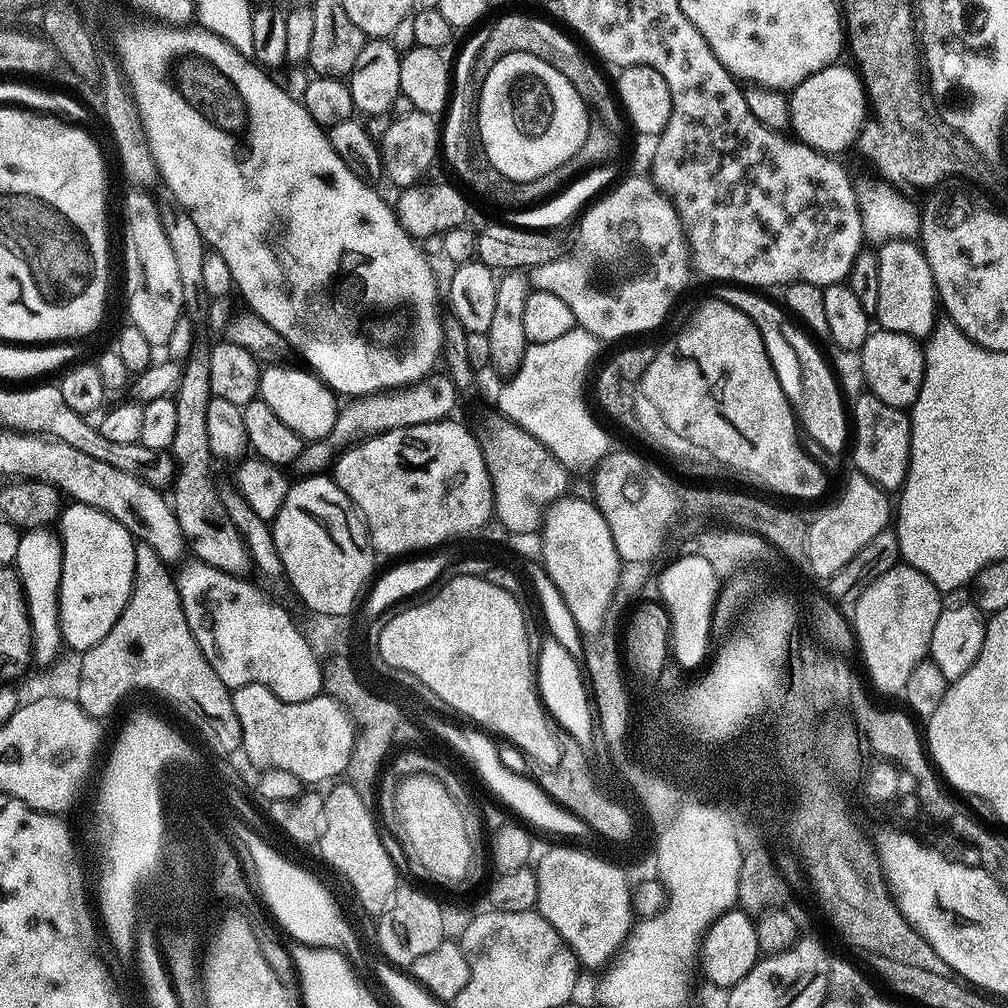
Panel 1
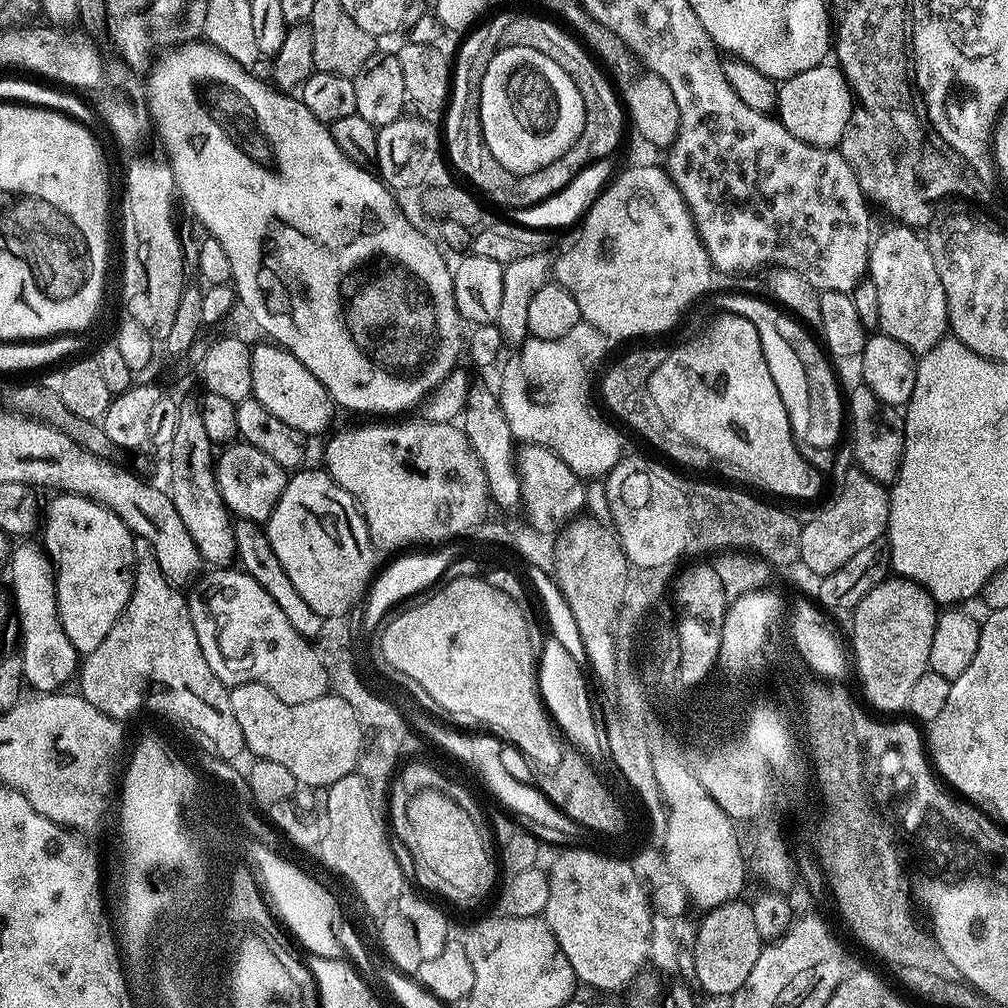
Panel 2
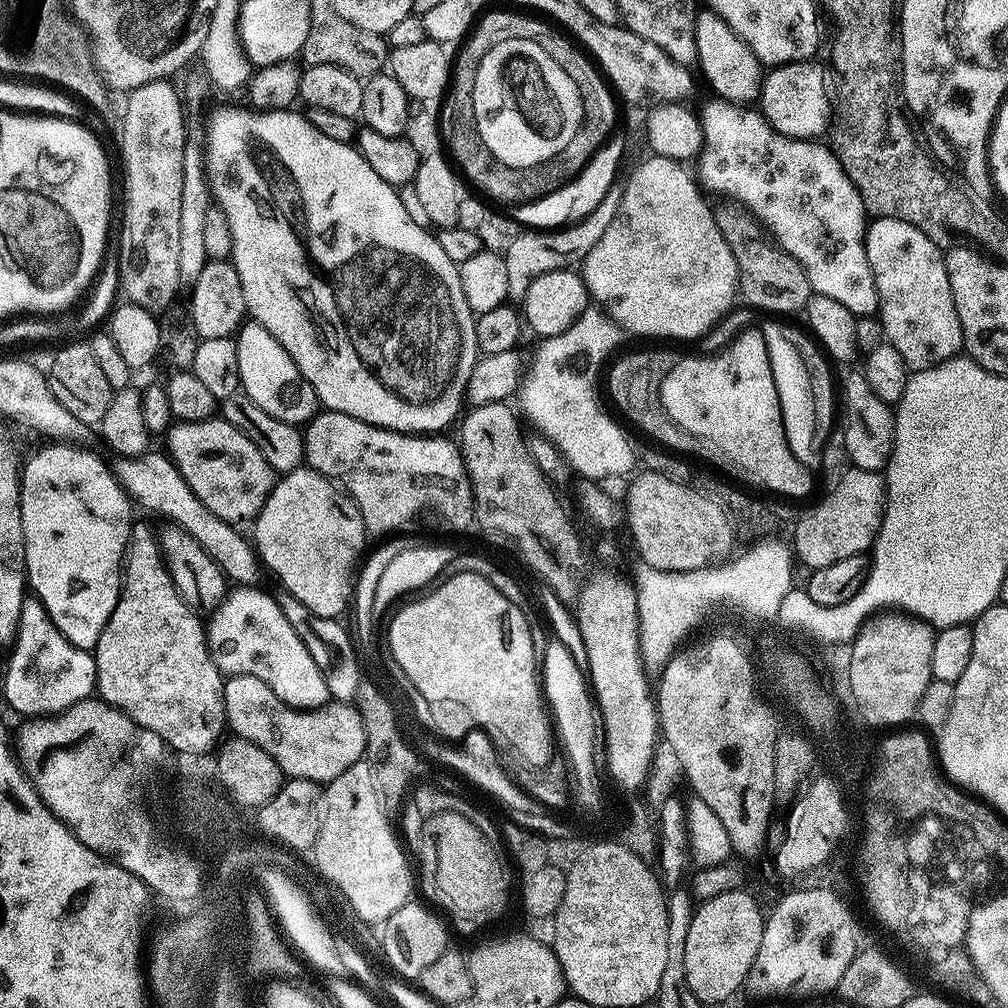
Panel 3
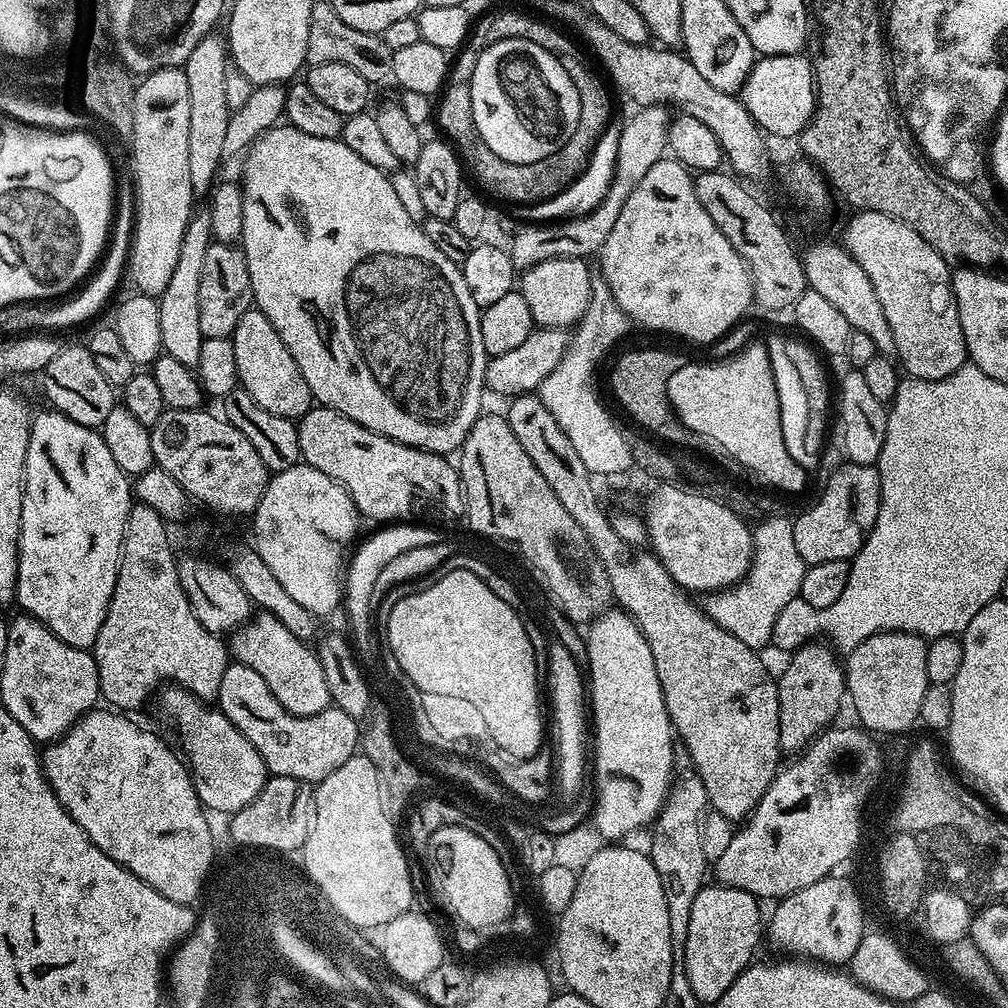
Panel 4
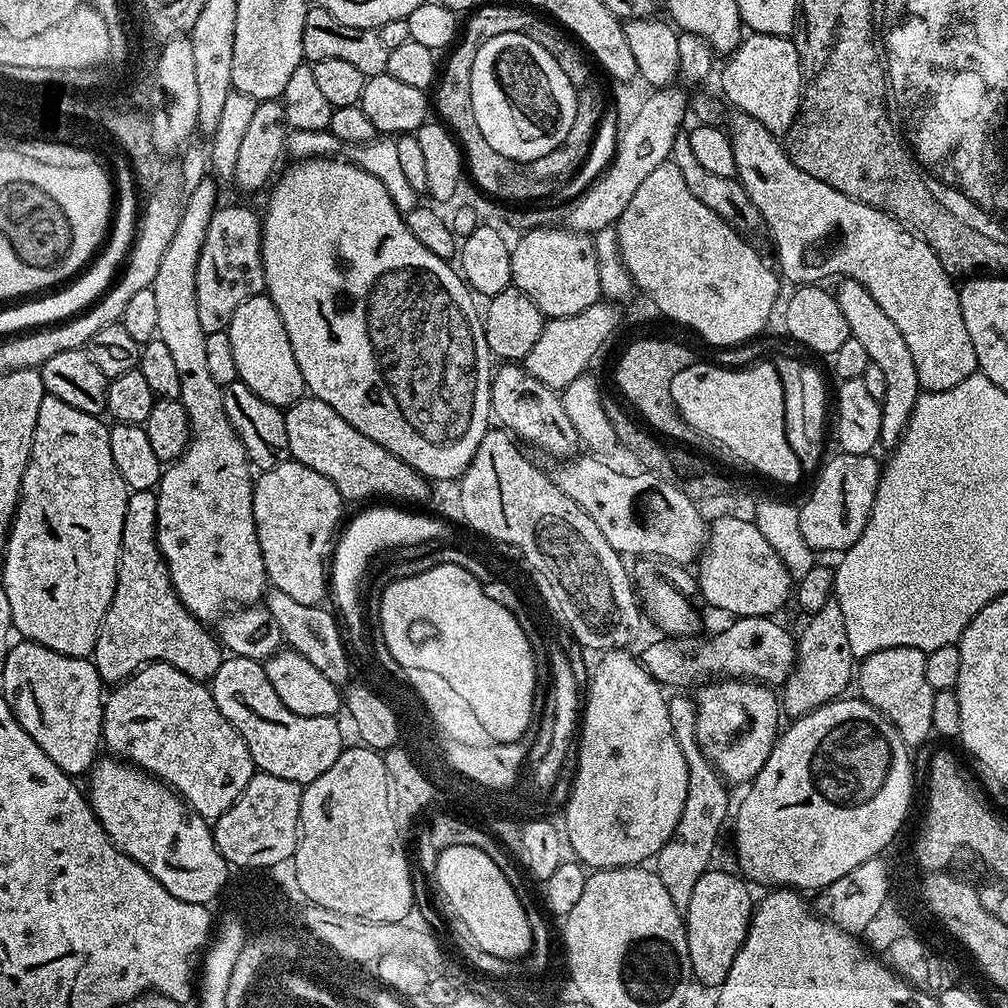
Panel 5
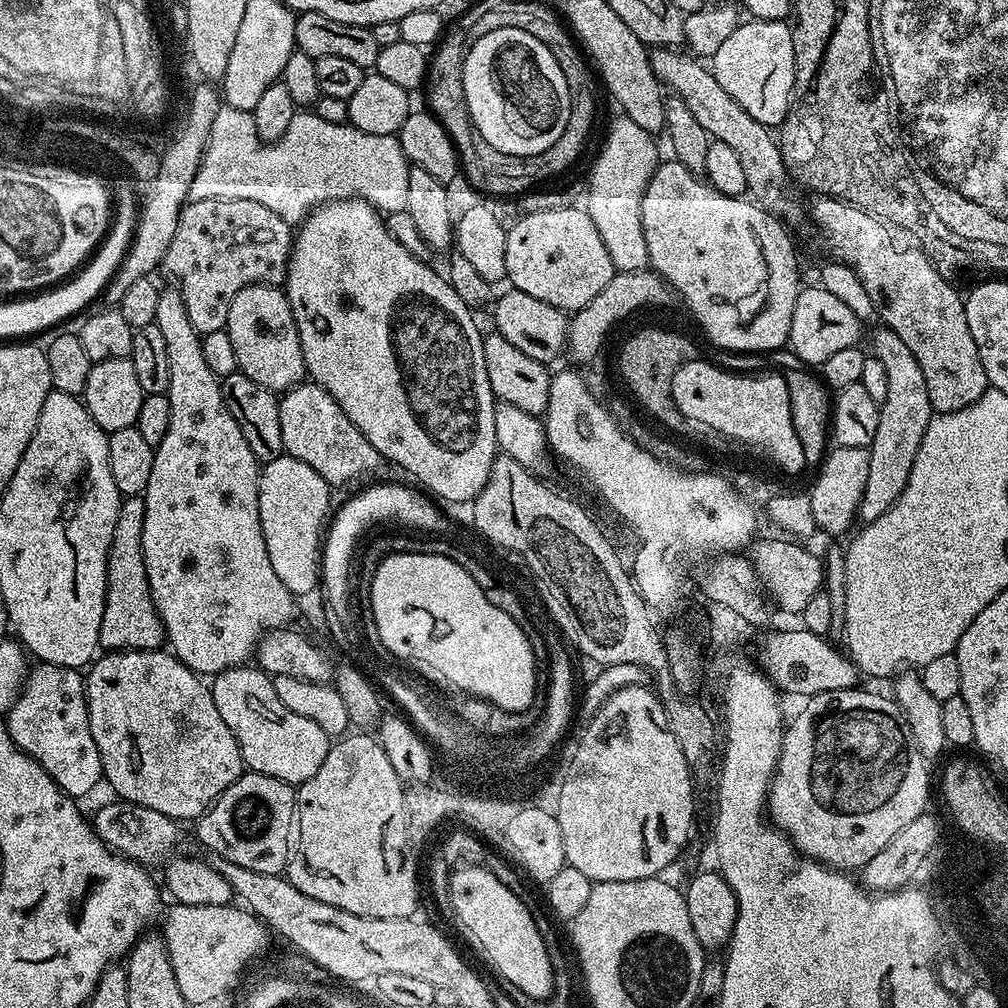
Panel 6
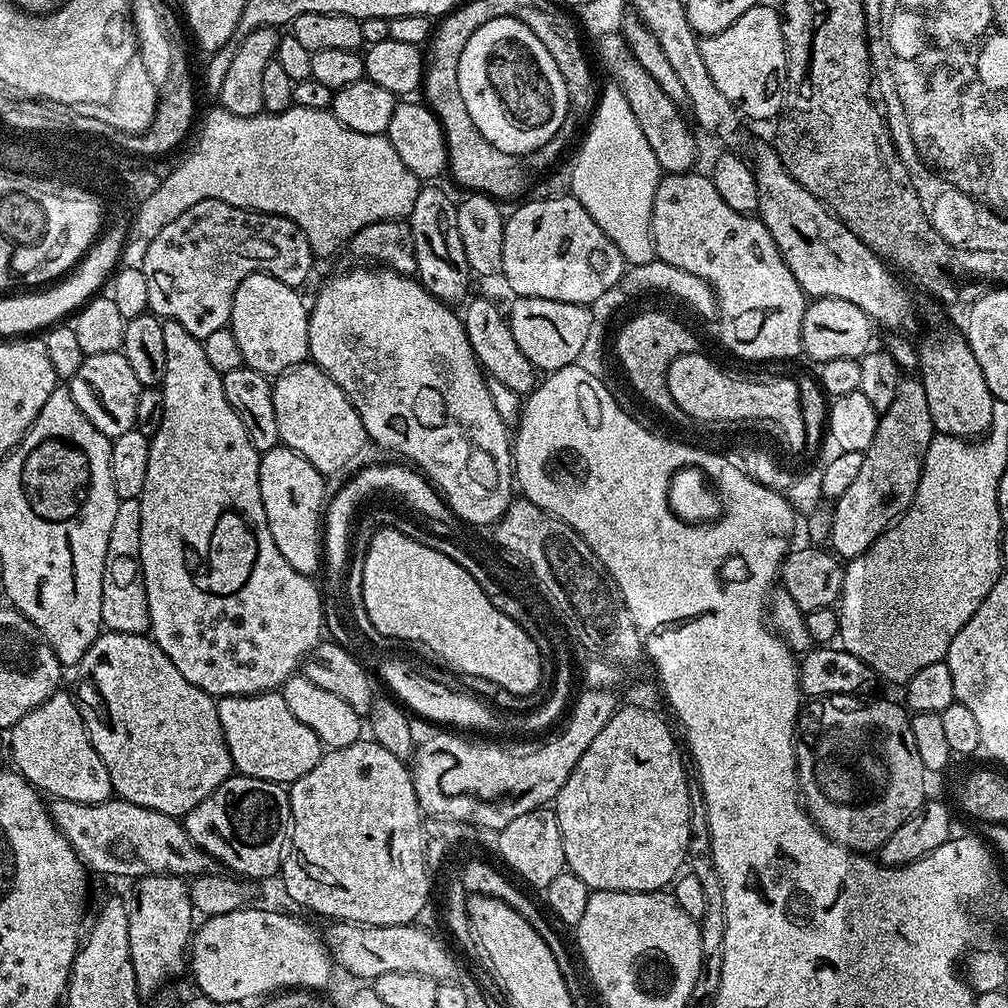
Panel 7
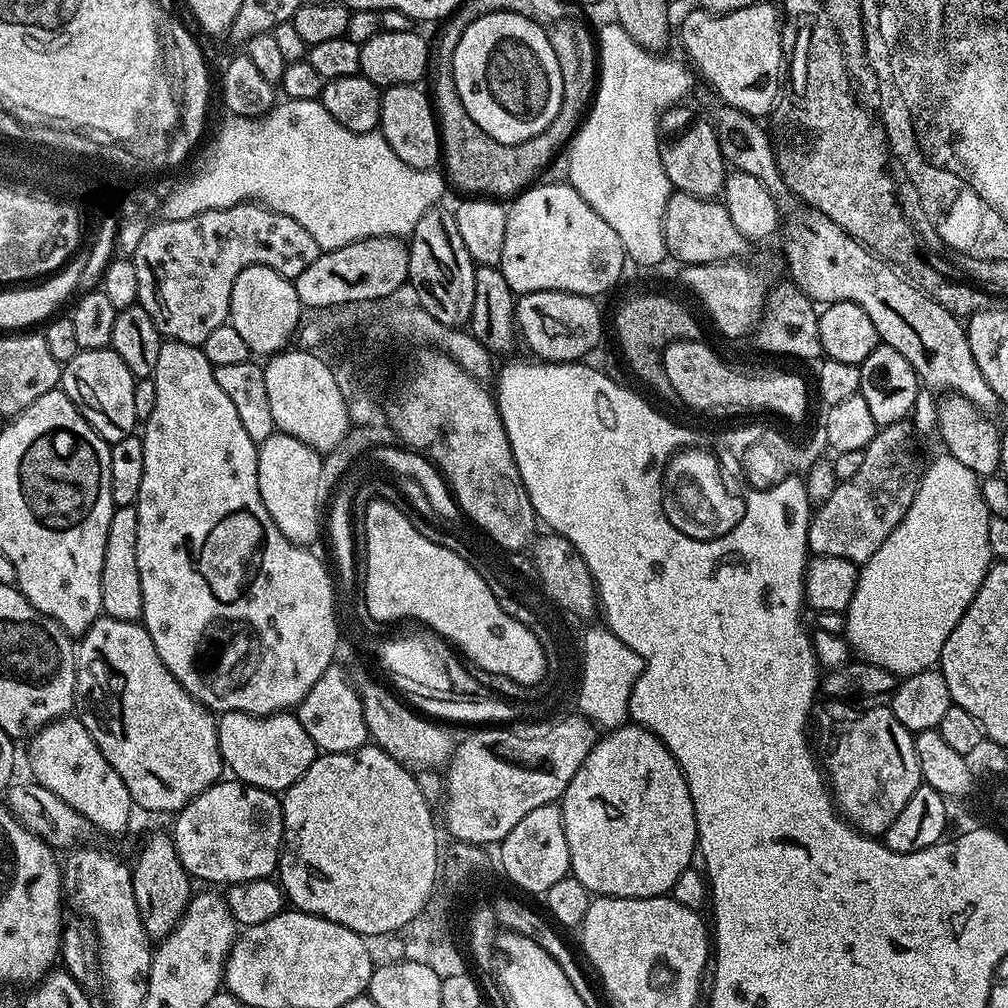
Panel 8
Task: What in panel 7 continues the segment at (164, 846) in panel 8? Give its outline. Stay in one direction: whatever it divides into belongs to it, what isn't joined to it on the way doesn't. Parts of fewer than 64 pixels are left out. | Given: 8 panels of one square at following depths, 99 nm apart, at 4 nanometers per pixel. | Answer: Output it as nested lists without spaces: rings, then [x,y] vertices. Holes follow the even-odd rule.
[[[154,874],[139,877],[135,884],[132,900],[127,901],[130,960],[134,962],[134,978],[141,997],[148,998],[166,987],[183,964],[185,967],[186,953],[194,935],[194,909],[190,884],[183,876]]]

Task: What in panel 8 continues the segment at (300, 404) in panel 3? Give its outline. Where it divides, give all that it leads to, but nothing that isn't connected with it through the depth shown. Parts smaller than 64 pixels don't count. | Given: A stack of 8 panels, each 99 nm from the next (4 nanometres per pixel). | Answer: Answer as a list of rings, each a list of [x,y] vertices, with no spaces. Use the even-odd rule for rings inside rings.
[[[250,266],[238,274],[230,294],[228,318],[234,330],[238,330],[238,334],[246,341],[253,357],[271,358],[285,351],[293,343],[301,315],[302,305],[295,283],[270,270],[270,266]]]

